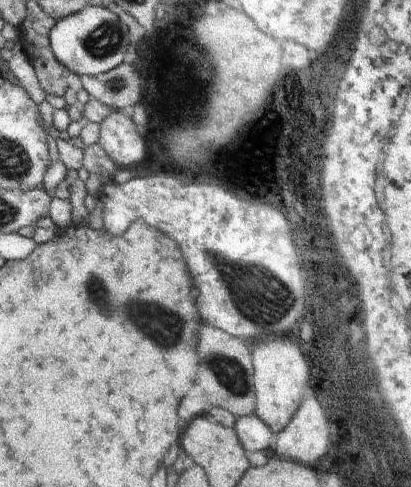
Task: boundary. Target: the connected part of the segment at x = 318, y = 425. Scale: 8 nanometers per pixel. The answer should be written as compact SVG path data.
M314 396L301 400L293 419L276 434L275 441L272 449L276 456L311 467L318 462L330 446L328 420L320 402Z

